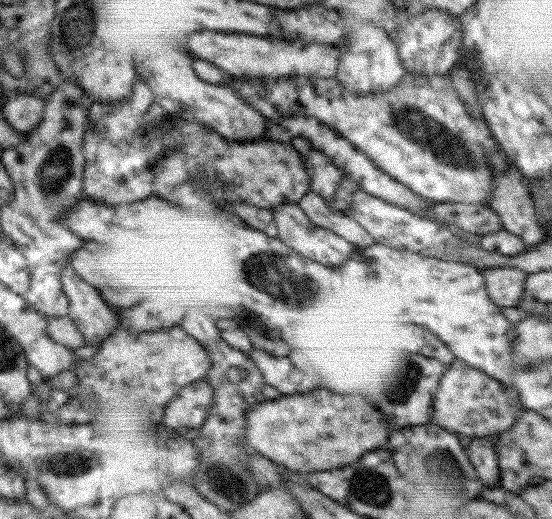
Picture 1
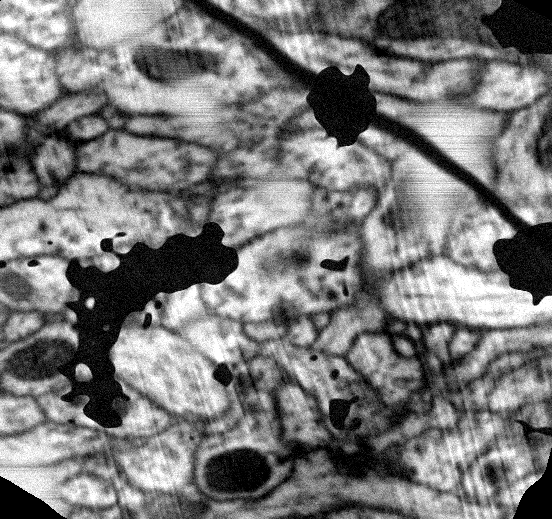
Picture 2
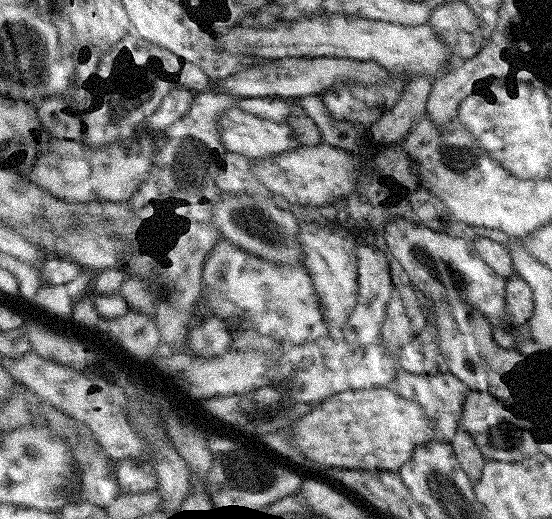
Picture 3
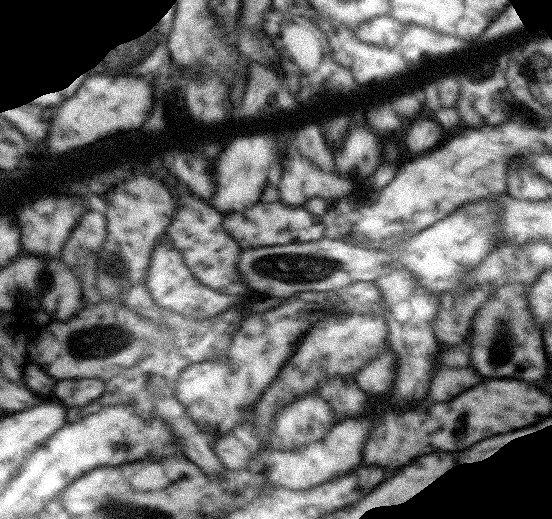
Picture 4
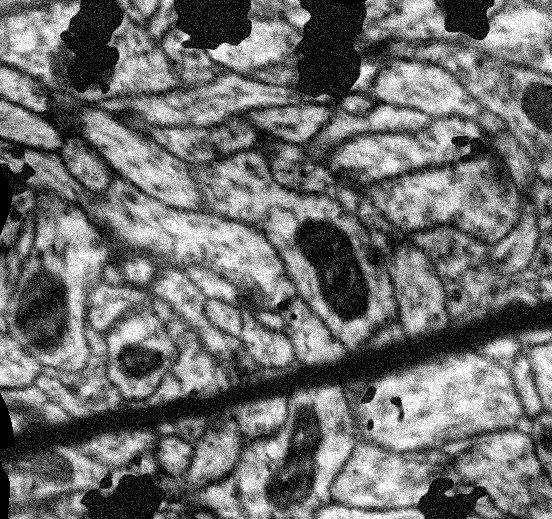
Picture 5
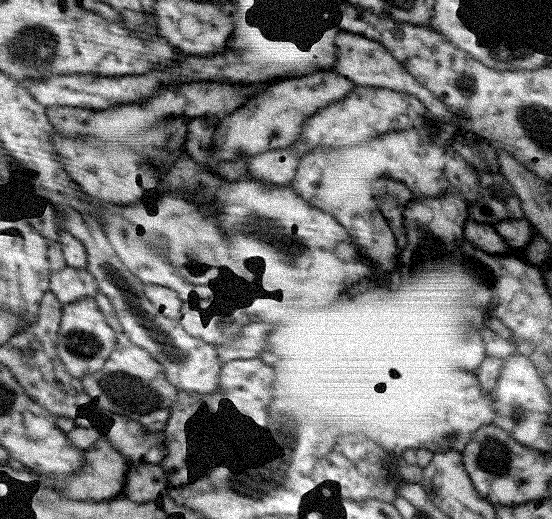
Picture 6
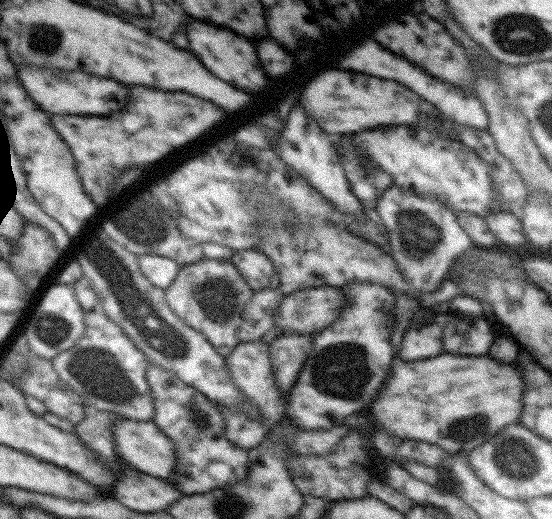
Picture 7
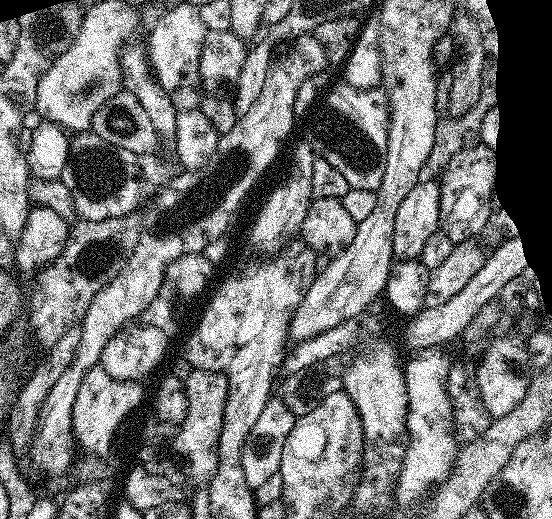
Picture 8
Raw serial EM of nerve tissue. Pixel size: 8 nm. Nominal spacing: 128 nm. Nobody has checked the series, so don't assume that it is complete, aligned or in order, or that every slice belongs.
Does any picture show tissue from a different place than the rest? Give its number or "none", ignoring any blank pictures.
none

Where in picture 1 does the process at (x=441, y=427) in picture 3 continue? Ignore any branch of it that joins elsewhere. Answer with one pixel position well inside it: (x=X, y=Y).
(x=405, y=387)

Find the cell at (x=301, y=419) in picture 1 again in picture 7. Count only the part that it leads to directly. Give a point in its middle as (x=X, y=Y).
(x=452, y=402)

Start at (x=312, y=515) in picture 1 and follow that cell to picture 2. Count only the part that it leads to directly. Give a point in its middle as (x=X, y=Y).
(x=51, y=444)

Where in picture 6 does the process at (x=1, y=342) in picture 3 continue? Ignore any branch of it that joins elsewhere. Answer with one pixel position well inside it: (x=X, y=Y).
(x=33, y=356)

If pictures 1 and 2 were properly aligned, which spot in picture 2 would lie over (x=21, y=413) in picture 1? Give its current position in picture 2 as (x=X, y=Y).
(x=447, y=513)

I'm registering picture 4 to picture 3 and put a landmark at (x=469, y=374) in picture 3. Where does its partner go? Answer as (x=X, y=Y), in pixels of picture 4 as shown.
(x=41, y=260)

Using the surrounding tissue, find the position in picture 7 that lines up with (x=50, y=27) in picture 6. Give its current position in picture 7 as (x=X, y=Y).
(x=58, y=29)

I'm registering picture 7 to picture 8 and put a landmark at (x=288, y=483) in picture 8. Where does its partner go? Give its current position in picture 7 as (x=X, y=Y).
(x=463, y=211)

